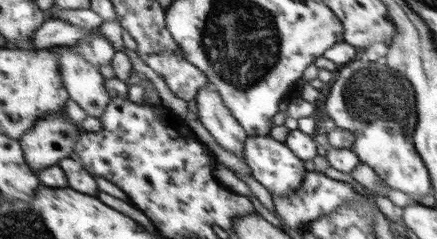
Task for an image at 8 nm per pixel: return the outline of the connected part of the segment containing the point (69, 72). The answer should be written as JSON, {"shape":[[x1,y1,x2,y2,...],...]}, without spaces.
{"shape":[[55,45,55,47,50,48,54,48,55,52,59,53,59,62,61,63,65,86,69,89,71,99,78,103,79,111,90,117,102,117,107,112,107,105,110,105,113,97,106,87,106,79,100,69,81,57,72,46]]}

